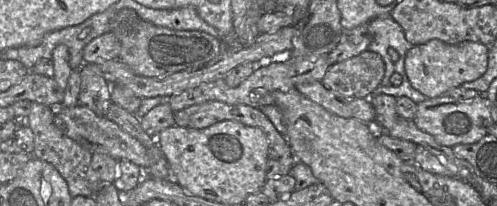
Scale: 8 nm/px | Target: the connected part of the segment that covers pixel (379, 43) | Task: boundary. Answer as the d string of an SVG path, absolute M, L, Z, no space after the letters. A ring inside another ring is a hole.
M377 17L357 28L346 30L346 34L366 34L372 39L368 50L378 53L385 64L385 72L381 86L389 86L390 77L396 71L404 82L408 82L405 72L406 53L414 46L407 41L402 27L391 17ZM392 48L397 51L399 58L392 62L388 50Z

